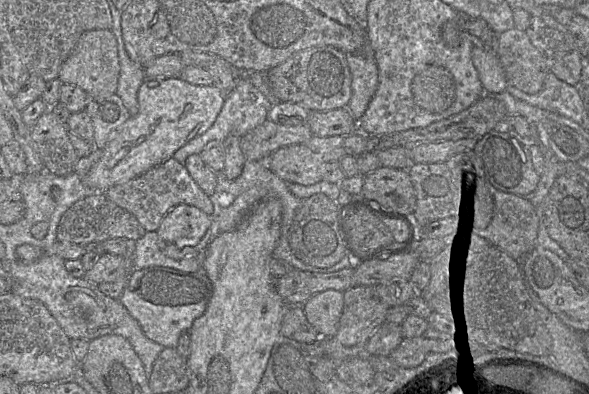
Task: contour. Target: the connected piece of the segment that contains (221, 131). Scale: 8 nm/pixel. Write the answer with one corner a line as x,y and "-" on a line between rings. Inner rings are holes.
238,73
236,78
236,86
226,96
224,105
217,116
213,125
202,135
195,137
187,144
178,149
173,158
184,164
186,159
193,154
198,154
204,149
205,145
210,141
222,142
228,136
242,137
251,130
255,129
267,120
267,113
272,108
272,105
245,75
247,73

